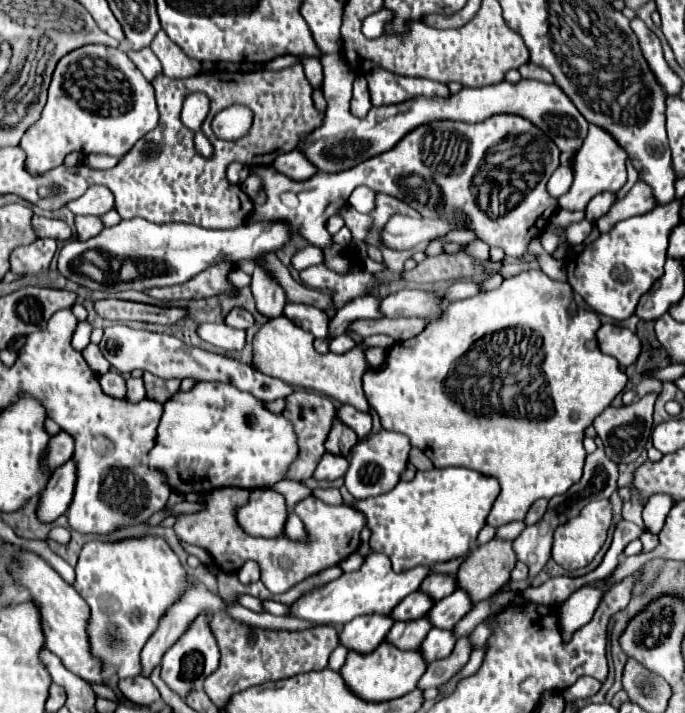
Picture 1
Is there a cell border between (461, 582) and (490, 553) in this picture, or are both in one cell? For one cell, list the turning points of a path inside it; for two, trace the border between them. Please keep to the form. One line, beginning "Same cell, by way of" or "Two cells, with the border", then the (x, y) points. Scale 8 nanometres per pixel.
Same cell, by way of (473, 568)

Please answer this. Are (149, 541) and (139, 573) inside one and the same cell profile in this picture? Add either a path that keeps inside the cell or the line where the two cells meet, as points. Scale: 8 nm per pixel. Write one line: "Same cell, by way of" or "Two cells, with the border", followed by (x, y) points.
Same cell, by way of (150, 557)

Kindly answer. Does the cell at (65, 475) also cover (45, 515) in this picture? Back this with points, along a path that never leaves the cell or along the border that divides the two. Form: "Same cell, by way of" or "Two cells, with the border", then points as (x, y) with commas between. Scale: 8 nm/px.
Same cell, by way of (65, 495)

